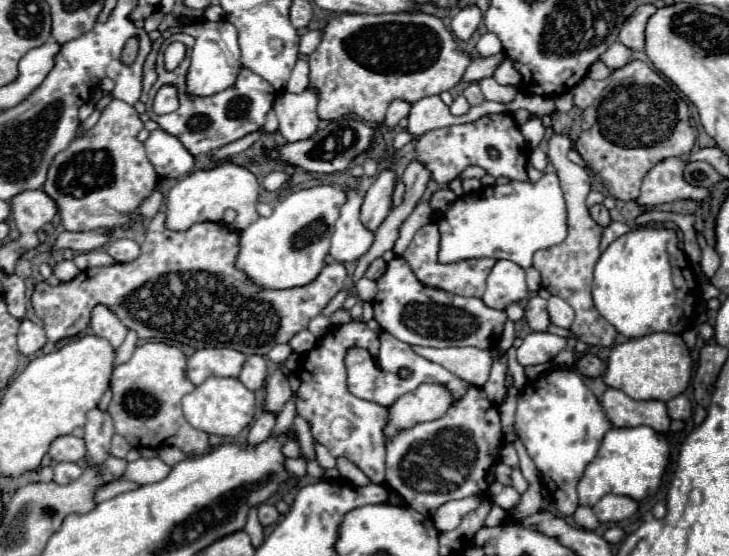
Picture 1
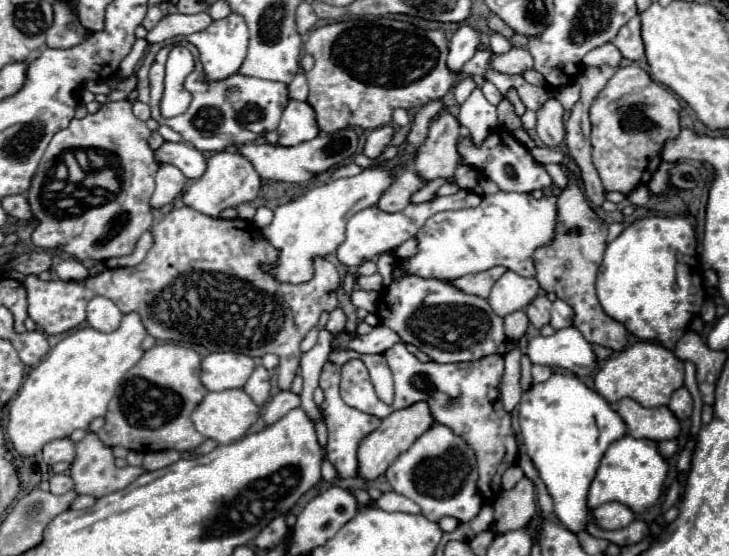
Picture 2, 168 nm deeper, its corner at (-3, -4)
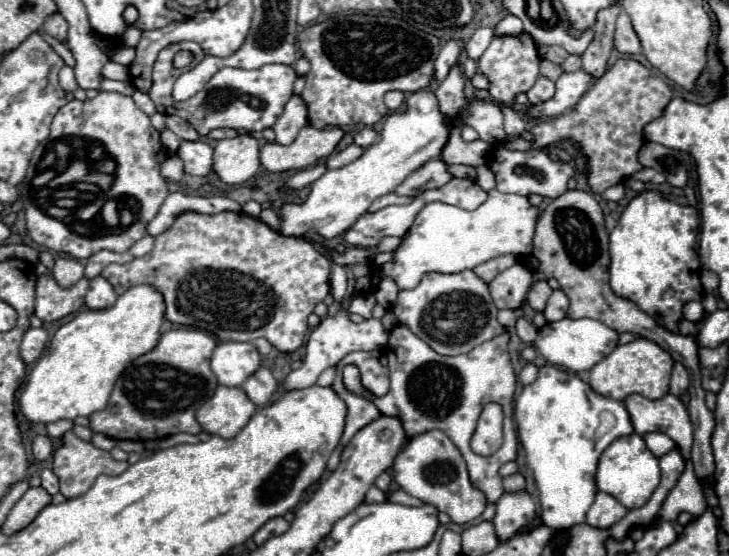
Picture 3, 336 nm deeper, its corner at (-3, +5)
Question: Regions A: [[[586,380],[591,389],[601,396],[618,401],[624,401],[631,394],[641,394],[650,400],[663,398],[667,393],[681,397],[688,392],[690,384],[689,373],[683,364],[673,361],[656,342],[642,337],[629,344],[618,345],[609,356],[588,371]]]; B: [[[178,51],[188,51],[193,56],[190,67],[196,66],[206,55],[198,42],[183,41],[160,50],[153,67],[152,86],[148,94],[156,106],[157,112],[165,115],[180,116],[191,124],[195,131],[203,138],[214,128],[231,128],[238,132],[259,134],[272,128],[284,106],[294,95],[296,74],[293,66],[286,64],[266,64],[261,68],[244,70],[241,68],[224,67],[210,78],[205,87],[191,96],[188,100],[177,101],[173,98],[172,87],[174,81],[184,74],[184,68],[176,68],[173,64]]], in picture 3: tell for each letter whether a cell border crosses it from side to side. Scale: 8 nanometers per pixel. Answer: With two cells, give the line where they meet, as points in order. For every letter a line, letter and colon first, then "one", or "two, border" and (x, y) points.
A: two, border (674, 361), (669, 377), (670, 392)
B: one

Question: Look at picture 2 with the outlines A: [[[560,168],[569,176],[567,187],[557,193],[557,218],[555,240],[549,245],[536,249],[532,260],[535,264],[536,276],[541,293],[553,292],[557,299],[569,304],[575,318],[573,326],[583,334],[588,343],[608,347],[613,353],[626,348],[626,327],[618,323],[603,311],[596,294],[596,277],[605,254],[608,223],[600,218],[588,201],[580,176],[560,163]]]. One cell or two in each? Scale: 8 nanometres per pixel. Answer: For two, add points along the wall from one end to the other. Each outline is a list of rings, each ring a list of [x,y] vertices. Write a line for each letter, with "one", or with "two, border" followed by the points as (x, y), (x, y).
A: one

